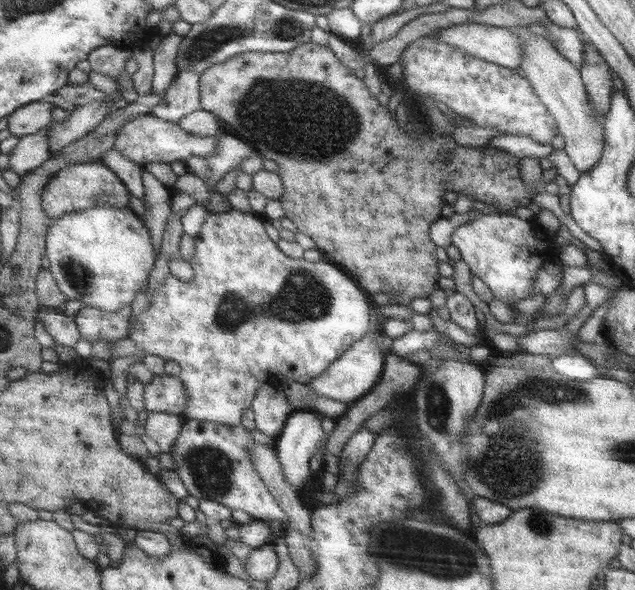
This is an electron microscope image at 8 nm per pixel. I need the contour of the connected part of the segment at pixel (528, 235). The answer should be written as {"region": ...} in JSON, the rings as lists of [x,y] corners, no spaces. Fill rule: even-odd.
{"region":[[[497,212],[487,213],[455,229],[452,244],[459,249],[461,260],[470,267],[472,274],[487,284],[494,298],[504,303],[508,298],[518,302],[536,294],[534,282],[541,265],[555,263],[560,255],[544,231],[534,224],[534,220],[521,220],[517,216]]]}

